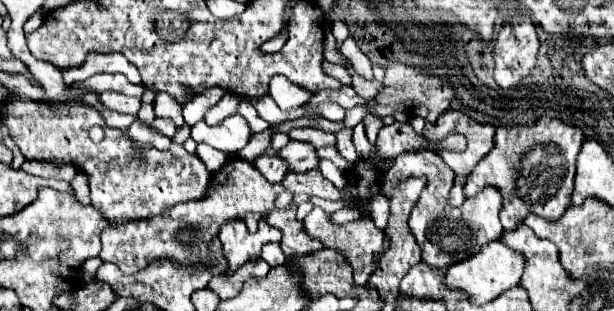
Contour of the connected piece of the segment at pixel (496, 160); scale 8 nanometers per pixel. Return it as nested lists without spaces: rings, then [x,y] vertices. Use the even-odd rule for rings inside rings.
[[[539,116],[529,124],[499,126],[495,134],[495,148],[469,176],[465,196],[469,198],[481,192],[485,186],[497,186],[505,198],[505,206],[501,210],[501,224],[505,230],[515,230],[527,214],[557,220],[571,206],[575,160],[583,140],[585,132],[581,128],[549,116]]]

